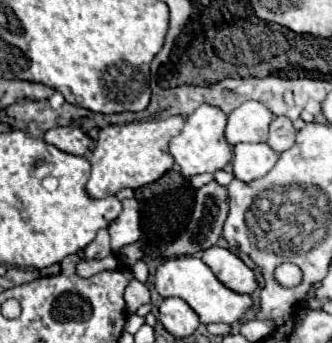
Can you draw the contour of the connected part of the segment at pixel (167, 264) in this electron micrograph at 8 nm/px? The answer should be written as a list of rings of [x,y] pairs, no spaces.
[[[181,256],[165,259],[155,271],[155,291],[161,297],[179,297],[183,299],[197,315],[201,323],[235,323],[239,321],[247,309],[251,309],[251,297],[239,295],[227,289],[213,271],[199,257]]]

